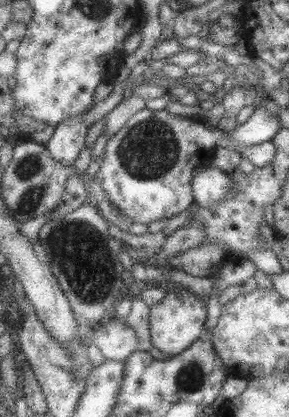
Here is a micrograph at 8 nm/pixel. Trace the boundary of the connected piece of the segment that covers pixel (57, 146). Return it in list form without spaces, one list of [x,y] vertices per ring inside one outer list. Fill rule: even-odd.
[[[74,114],[59,121],[55,125],[52,139],[47,143],[54,161],[72,166],[80,150],[85,147],[88,130],[89,127],[86,127],[82,120],[82,114]]]

